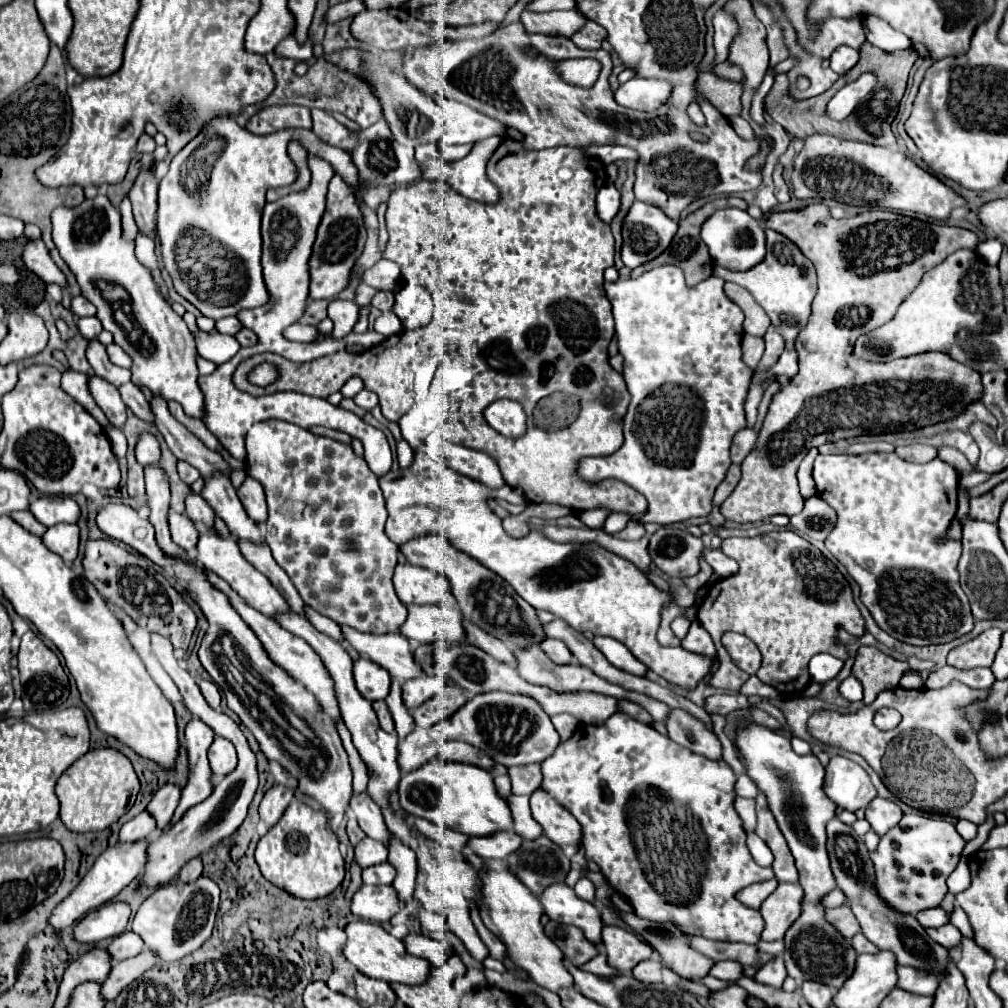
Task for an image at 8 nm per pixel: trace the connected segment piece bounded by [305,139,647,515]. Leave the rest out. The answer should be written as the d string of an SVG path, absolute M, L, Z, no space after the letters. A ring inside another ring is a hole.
M505 139L487 163L487 177L501 191L497 205L471 201L455 193L445 181L421 179L391 193L385 213L389 241L383 257L401 267L401 281L429 289L435 297L432 321L423 329L387 337L377 347L361 353L341 351L305 363L311 373L311 393L307 395L327 399L351 377L361 377L365 389L377 393L381 413L389 421L399 421L411 405L431 399L438 404L445 421L415 451L424 453L424 448L429 448L429 455L438 453L438 440L479 449L495 457L505 483L525 491L529 503L577 507L573 511L603 505L611 513L645 513L645 497L623 481L607 479L599 485L589 485L575 475L579 457L611 455L623 445L621 421L629 405L625 381L611 369L607 355L607 345L613 337L613 315L603 291L603 271L613 265L615 241L609 225L599 221L595 209L599 183L607 181L605 167L599 159L589 159L575 147L527 151L519 141ZM549 365L555 367L555 373L545 379L543 369ZM497 399L513 399L523 405L529 425L521 437L509 439L485 421L483 411Z

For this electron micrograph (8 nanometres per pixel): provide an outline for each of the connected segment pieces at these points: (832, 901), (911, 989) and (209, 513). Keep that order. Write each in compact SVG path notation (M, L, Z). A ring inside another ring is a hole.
M833 889L827 897L823 897L821 905L823 905L823 907L827 907L827 909L831 909L831 907L839 907L839 905L843 905L845 901L847 901L845 893L843 893L841 889Z
M897 967L897 987L907 991L907 993L915 993L915 995L933 995L939 983L939 977L931 977L919 969L913 967Z
M189 491L187 499L185 499L185 507L187 507L185 513L187 513L187 517L189 517L191 521L195 521L197 525L213 527L213 517L215 517L215 513L213 513L213 509L201 499L199 493Z

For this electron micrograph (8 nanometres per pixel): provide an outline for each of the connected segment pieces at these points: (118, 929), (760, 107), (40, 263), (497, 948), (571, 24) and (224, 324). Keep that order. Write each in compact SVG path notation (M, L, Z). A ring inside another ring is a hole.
M107 903L77 921L73 939L79 943L99 943L103 939L113 939L125 931L129 915L131 909L127 903Z
M770 67L760 87L752 95L750 118L760 125L765 124L764 99L774 83L774 78L775 74L772 72L772 69Z
M29 239L23 247L23 261L27 269L31 269L35 275L39 275L47 283L57 283L59 287L65 287L65 275L57 269L55 261L49 257L49 251L41 239Z
M469 902L469 910L473 924L475 928L477 928L476 930L481 940L487 946L489 955L497 960L503 961L506 955L506 947L498 937L495 937L495 935L485 927L475 903Z
M577 9L569 11L553 11L553 13L521 13L521 23L527 27L527 33L543 33L543 35L563 35L571 37L585 25L585 17Z
M225 317L225 319L219 319L215 323L217 331L219 333L225 333L225 335L235 335L239 329L241 329L241 323L237 321L237 317Z

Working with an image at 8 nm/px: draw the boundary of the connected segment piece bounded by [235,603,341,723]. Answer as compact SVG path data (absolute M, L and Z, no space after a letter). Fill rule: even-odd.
M237 603L235 609L237 609L239 615L243 617L243 621L253 629L253 633L259 637L259 641L261 641L261 645L265 647L267 655L269 655L277 665L281 665L293 679L297 679L301 685L305 685L305 687L317 697L317 701L319 701L319 705L323 707L323 711L327 713L327 717L329 717L333 723L337 723L337 719L341 717L341 713L339 713L339 707L337 707L337 699L335 699L335 691L333 691L333 681L329 679L329 673L327 673L327 669L323 667L323 663L321 663L321 659L317 657L317 653L315 653L301 637L297 637L297 635L289 633L287 629L283 629L275 619L271 619L271 617L267 617L267 615L263 615L263 613L257 613L257 609L251 609L247 603L245 603L245 605L239 605L239 603Z

